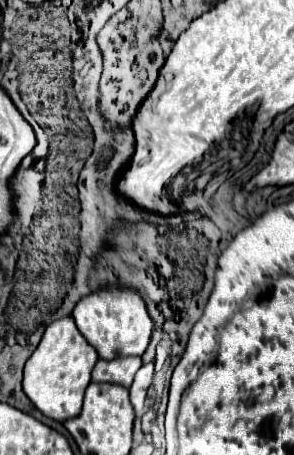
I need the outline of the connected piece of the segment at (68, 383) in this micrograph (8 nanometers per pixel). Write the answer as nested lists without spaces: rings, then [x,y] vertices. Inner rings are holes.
[[[62,316],[60,320],[54,320],[46,328],[38,348],[28,358],[24,368],[22,388],[26,396],[32,400],[32,404],[44,416],[54,418],[58,422],[66,422],[68,418],[74,418],[82,410],[84,392],[90,384],[90,374],[96,362],[98,362],[98,352],[80,334],[74,318]]]

